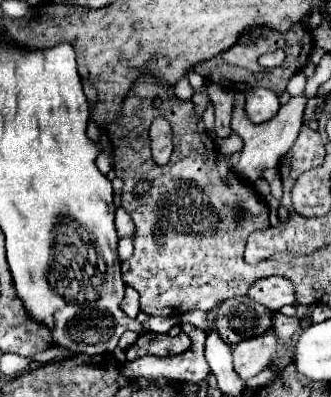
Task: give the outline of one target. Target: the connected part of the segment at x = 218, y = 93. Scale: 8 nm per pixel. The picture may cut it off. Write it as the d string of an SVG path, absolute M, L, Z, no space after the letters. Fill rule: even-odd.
M210 84L208 86L208 98L210 98L210 102L216 108L216 128L214 128L214 134L218 138L228 138L232 134L232 130L230 130L230 114L232 114L234 96L232 96L232 92L224 90L222 86Z

